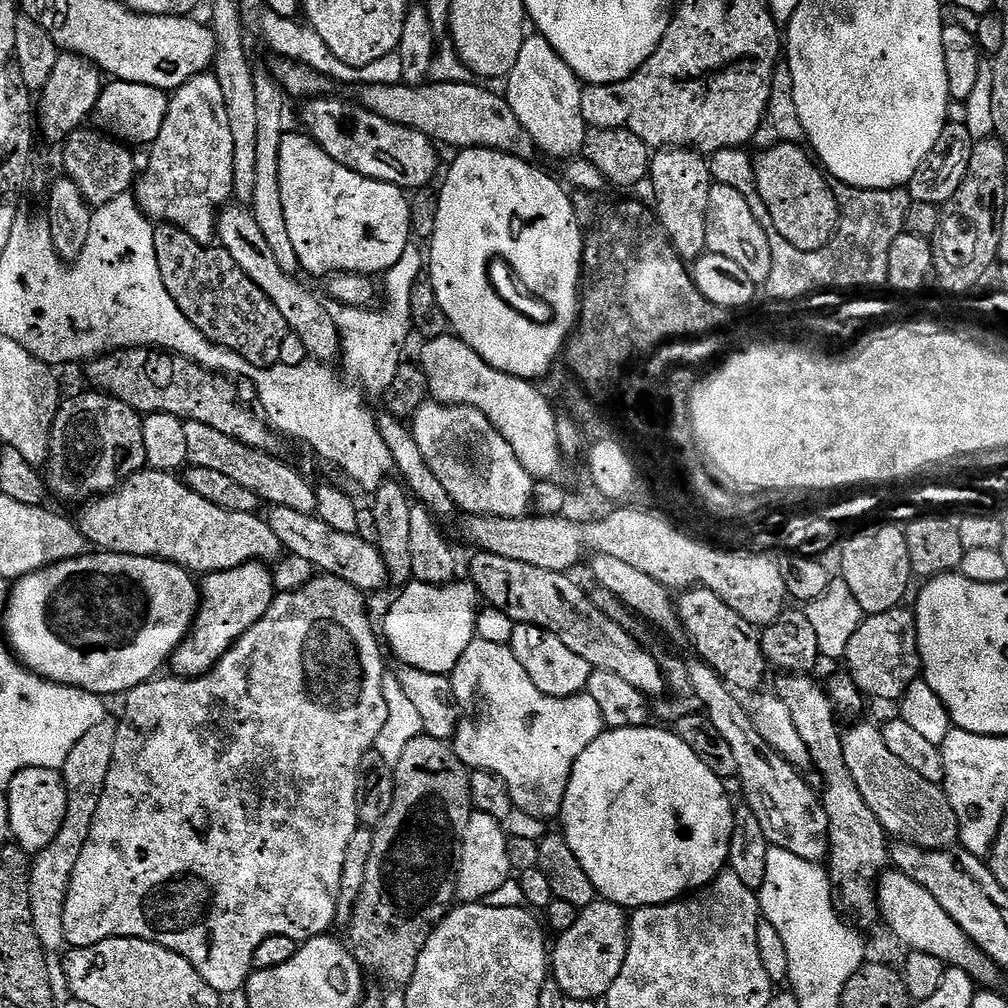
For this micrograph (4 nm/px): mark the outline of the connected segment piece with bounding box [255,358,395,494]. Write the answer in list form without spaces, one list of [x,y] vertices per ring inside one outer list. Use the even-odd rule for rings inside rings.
[[[308,358],[304,364],[298,366],[278,363],[275,367],[259,369],[255,373],[256,392],[260,395],[261,406],[264,407],[263,415],[277,433],[285,437],[293,436],[294,439],[309,444],[322,459],[337,464],[358,487],[365,488],[365,493],[371,494],[393,475],[395,471],[393,455],[390,454],[385,439],[380,435],[377,417],[375,415],[372,417],[372,412],[364,405],[359,390],[347,388],[324,364],[327,363]]]

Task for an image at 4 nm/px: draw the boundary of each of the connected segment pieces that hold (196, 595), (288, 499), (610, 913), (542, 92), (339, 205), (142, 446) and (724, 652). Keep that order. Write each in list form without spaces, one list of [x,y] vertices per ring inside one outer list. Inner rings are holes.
[[[103,550],[93,551],[91,554],[85,554],[67,560],[52,564],[48,568],[38,570],[29,576],[23,576],[22,579],[15,581],[11,585],[8,604],[2,610],[4,616],[4,632],[6,643],[12,649],[17,660],[24,667],[29,668],[36,676],[41,676],[43,680],[53,680],[56,684],[65,684],[71,688],[81,688],[87,692],[92,692],[95,696],[109,698],[115,692],[127,694],[139,684],[145,684],[148,680],[157,675],[160,667],[167,665],[171,661],[176,648],[192,631],[192,624],[196,621],[196,612],[200,608],[200,589],[193,573],[187,568],[180,568],[177,564],[171,564],[165,560],[155,560],[152,556],[127,556],[117,552],[106,552]]]
[[[189,420],[184,429],[188,464],[191,467],[218,470],[234,478],[234,482],[246,486],[246,490],[254,490],[254,494],[258,494],[265,505],[286,506],[290,510],[315,513],[317,489],[302,473],[295,472],[288,464],[283,464],[283,459],[269,456],[267,452],[260,452],[234,438],[226,438],[226,434],[218,434],[218,430],[202,422]]]
[[[595,899],[592,904],[579,909],[574,926],[555,937],[556,948],[550,952],[551,979],[570,998],[599,1001],[607,997],[614,978],[622,971],[628,949],[630,920],[625,909],[608,900]]]
[[[544,36],[525,37],[518,61],[506,78],[507,84],[505,100],[543,155],[564,162],[583,151],[588,127],[581,114],[582,82]]]
[[[285,134],[282,138],[282,150],[278,154],[278,182],[282,182],[282,211],[286,214],[286,226],[290,233],[290,243],[294,246],[294,254],[298,254],[298,262],[301,269],[305,273],[308,271],[312,276],[331,278],[338,272],[353,272],[359,276],[369,278],[376,278],[376,275],[379,277],[381,274],[390,271],[391,267],[398,262],[398,258],[402,257],[402,252],[406,250],[413,239],[412,227],[410,226],[409,197],[406,195],[405,189],[393,184],[387,184],[381,180],[371,180],[346,166],[336,164],[334,158],[330,158],[330,154],[326,154],[326,150],[322,150],[322,146],[318,146],[312,141],[312,137],[307,134],[301,134],[301,136]]]
[[[88,390],[85,396],[65,399],[56,411],[50,438],[46,465],[49,493],[68,504],[80,506],[97,496],[115,492],[129,476],[145,471],[148,459],[143,429],[141,413],[103,392]]]
[[[699,586],[679,593],[676,612],[680,615],[683,631],[686,636],[688,632],[696,647],[695,655],[709,664],[729,688],[740,694],[756,694],[763,689],[760,687],[764,684],[766,661],[760,645],[761,629],[734,614],[734,610],[730,610],[730,606],[726,606],[718,594]]]

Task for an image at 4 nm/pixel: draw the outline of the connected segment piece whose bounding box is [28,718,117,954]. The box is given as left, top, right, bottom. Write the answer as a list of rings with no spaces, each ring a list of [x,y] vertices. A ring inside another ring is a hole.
[[[105,718],[78,741],[74,750],[70,750],[62,769],[66,786],[66,818],[62,818],[62,830],[54,834],[54,842],[50,842],[46,850],[35,853],[30,864],[28,874],[30,914],[34,930],[38,934],[38,942],[42,942],[44,951],[49,954],[55,954],[66,944],[64,939],[66,894],[70,878],[74,874],[74,866],[82,854],[82,846],[86,846],[86,838],[90,838],[90,826],[94,822],[94,814],[98,814],[98,802],[102,802],[102,790],[106,790],[106,774],[110,774],[110,762],[114,758],[116,726],[115,719]]]

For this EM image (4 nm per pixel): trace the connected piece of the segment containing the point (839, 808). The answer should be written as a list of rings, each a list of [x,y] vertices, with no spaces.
[[[784,674],[778,678],[780,679],[772,688],[773,695],[789,711],[798,735],[802,737],[802,742],[806,742],[806,750],[810,750],[812,768],[820,771],[820,776],[824,779],[822,803],[828,815],[830,849],[826,867],[833,885],[838,889],[839,903],[845,913],[848,911],[860,920],[875,921],[878,916],[878,881],[890,864],[890,837],[878,818],[874,818],[870,806],[866,806],[862,794],[858,794],[858,786],[854,786],[850,770],[846,770],[844,737],[841,729],[838,730],[836,726],[832,714],[834,705],[828,694],[819,688],[812,680],[813,677],[806,674]]]

